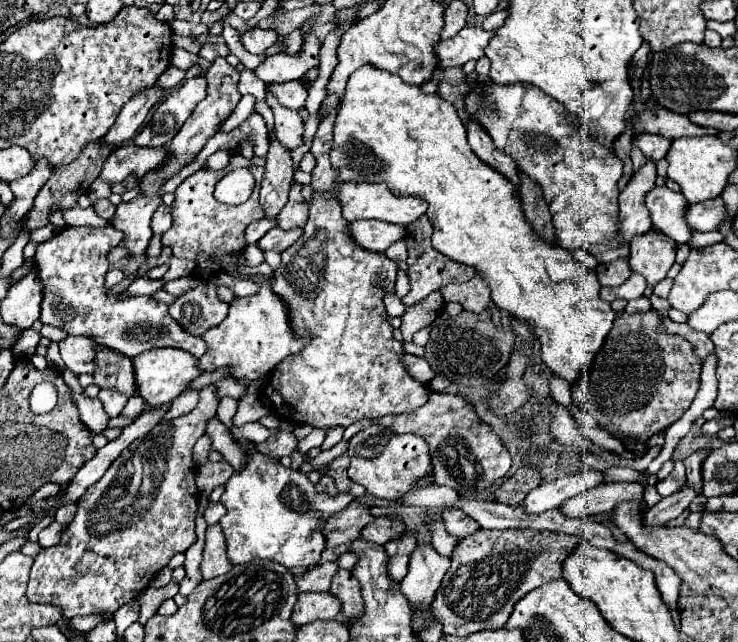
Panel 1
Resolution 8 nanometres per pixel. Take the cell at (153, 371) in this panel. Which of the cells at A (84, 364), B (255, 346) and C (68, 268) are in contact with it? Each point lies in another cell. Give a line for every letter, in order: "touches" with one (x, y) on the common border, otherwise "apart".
A: apart
B: touches (197, 366)
C: touches (165, 347)

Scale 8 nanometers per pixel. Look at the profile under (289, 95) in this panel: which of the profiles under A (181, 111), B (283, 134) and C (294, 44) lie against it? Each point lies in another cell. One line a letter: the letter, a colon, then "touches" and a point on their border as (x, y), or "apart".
A: apart
B: touches (286, 106)
C: apart

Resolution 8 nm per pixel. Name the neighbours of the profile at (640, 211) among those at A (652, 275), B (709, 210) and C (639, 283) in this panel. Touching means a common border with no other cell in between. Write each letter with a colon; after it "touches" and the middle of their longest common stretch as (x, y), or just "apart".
A: touches (640, 234)
B: apart
C: apart

